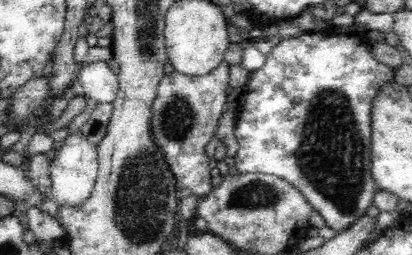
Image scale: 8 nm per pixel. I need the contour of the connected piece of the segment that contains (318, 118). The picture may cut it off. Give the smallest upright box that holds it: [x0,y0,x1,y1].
[235,32,395,234]

